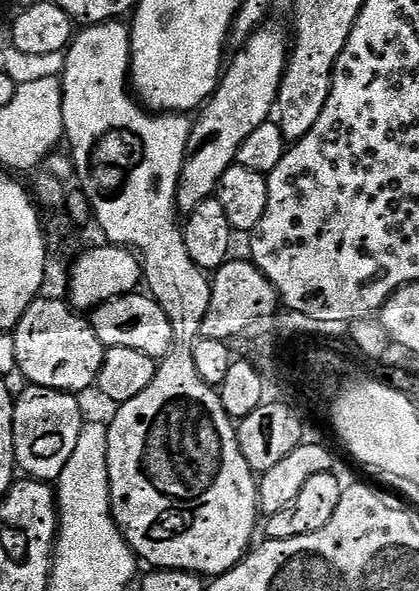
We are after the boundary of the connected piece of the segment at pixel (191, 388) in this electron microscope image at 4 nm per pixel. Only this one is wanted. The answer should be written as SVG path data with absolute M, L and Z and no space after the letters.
M122 20L102 21L99 25L89 25L80 28L74 34L73 40L67 46L65 52L65 67L61 74L63 82L63 131L66 144L71 144L75 148L73 152L74 176L80 181L82 192L85 194L90 212L93 214L93 221L103 228L103 233L108 242L113 245L125 245L129 249L138 251L141 254L141 264L143 276L145 278L146 292L154 301L159 304L161 311L169 319L173 327L175 345L166 357L158 362L153 383L141 391L141 395L133 395L133 399L122 402L115 413L115 418L107 425L109 435L109 451L107 452L107 466L109 467L109 487L111 488L111 514L115 517L115 522L123 532L123 538L131 544L135 550L136 558L145 560L159 571L182 571L196 575L218 575L228 573L235 565L238 565L247 556L252 548L253 540L251 536L255 533L255 520L261 517L259 512L259 483L254 469L245 463L245 455L241 455L239 446L239 434L233 424L232 417L222 406L220 394L209 383L198 374L197 366L194 362L191 348L201 337L201 323L205 319L205 311L209 311L209 299L211 298L211 282L208 274L189 259L189 251L185 247L185 239L181 228L180 218L177 216L177 187L181 179L183 164L187 158L187 144L191 138L191 127L193 124L190 116L182 113L164 113L162 111L148 111L133 96L129 88L129 78L131 75L131 31Z

